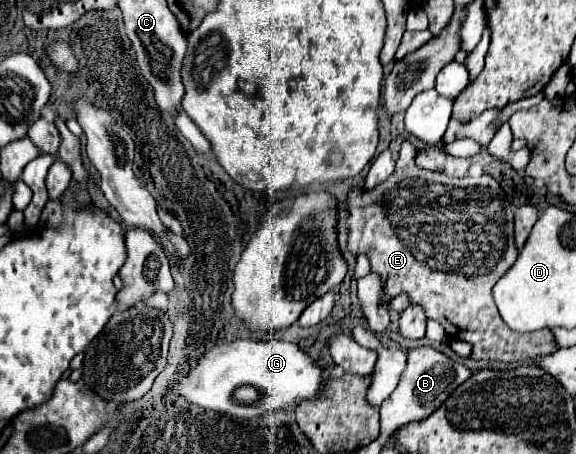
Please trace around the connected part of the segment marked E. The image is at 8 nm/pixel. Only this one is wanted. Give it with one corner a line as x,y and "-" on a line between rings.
405,141
393,175
381,187
375,191
355,189
349,195
351,251
369,255
371,271
383,281
387,301
405,293
409,303
421,305
425,315
439,321
447,335
469,343
471,359
511,363
555,353
559,345
549,329
513,333
493,303
493,285
517,259
513,207
499,183
491,175
483,175
475,187
423,183
423,171
415,165
415,149
411,141

